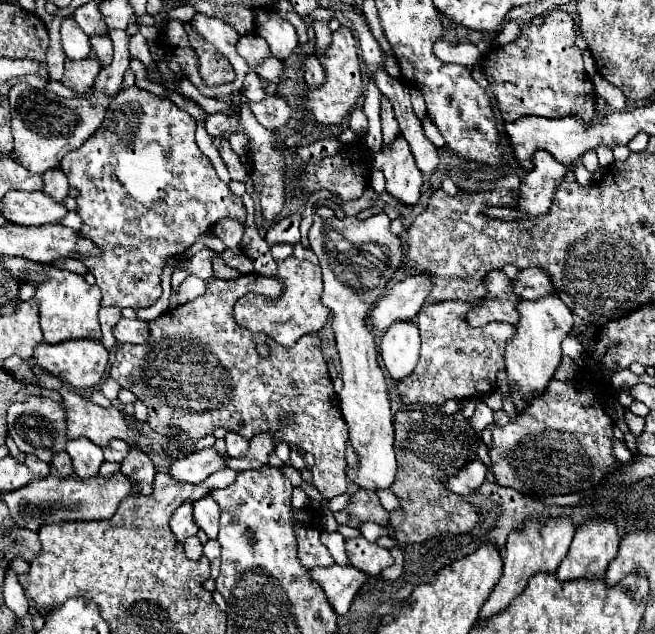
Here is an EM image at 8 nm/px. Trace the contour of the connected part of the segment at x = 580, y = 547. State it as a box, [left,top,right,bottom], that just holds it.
[556,519,618,581]

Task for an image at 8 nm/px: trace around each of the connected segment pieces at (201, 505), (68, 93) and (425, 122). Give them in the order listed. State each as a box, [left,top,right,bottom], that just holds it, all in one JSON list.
[[194,495,220,539],[46,81,78,97],[422,115,446,147]]

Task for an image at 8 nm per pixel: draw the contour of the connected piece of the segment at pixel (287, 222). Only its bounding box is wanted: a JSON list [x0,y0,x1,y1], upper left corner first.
[266,213,302,245]

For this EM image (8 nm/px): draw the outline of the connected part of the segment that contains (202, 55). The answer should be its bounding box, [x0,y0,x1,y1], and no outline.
[184,21,234,85]

